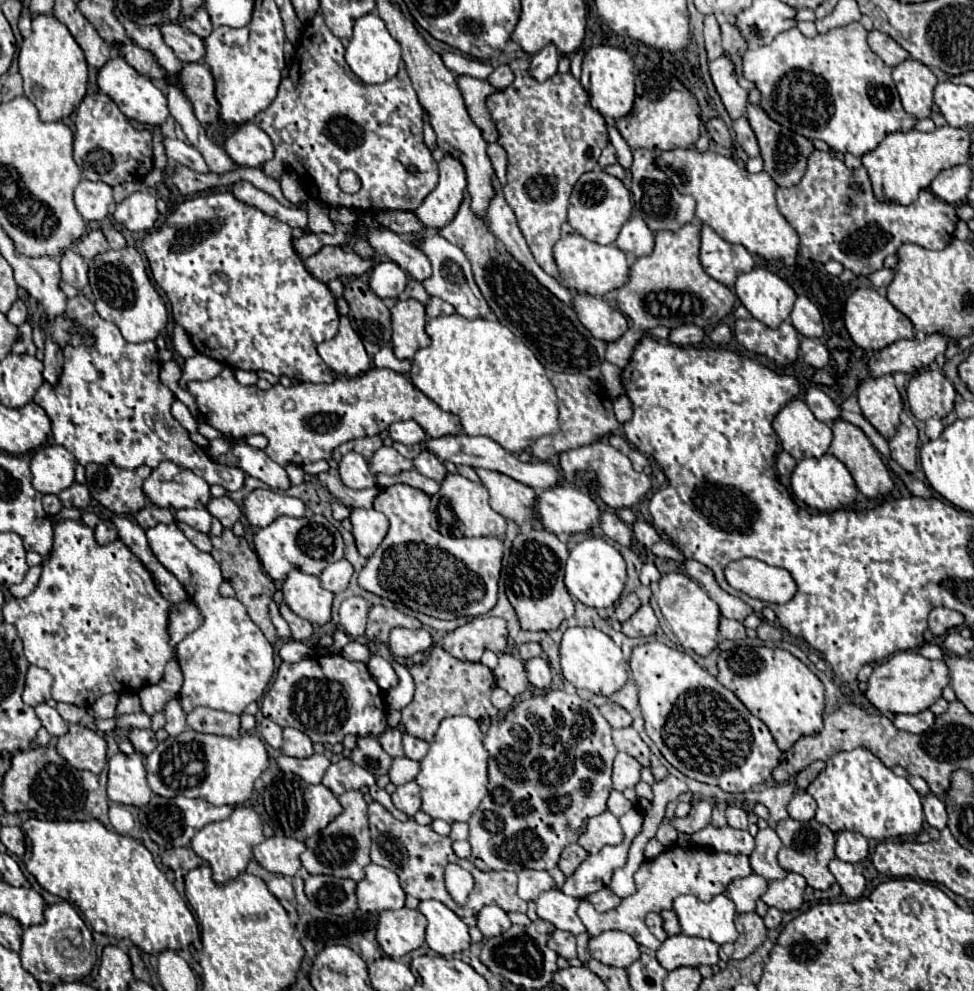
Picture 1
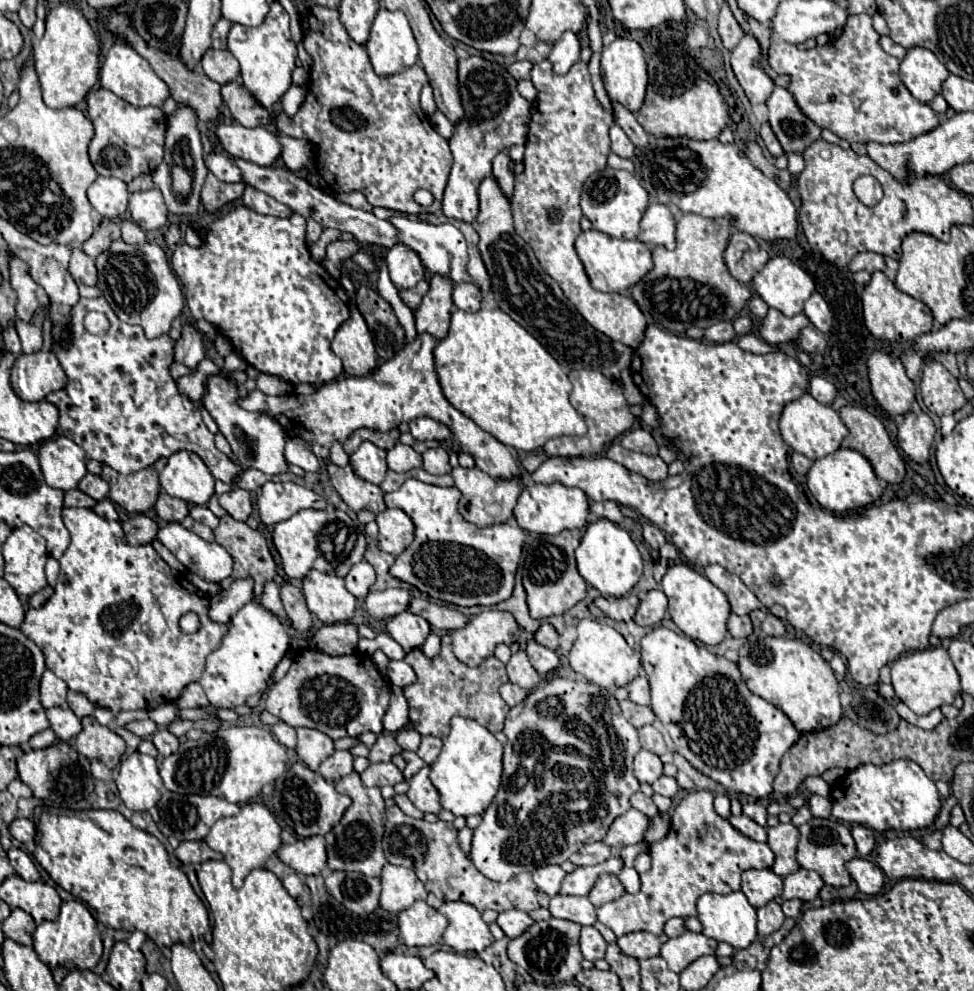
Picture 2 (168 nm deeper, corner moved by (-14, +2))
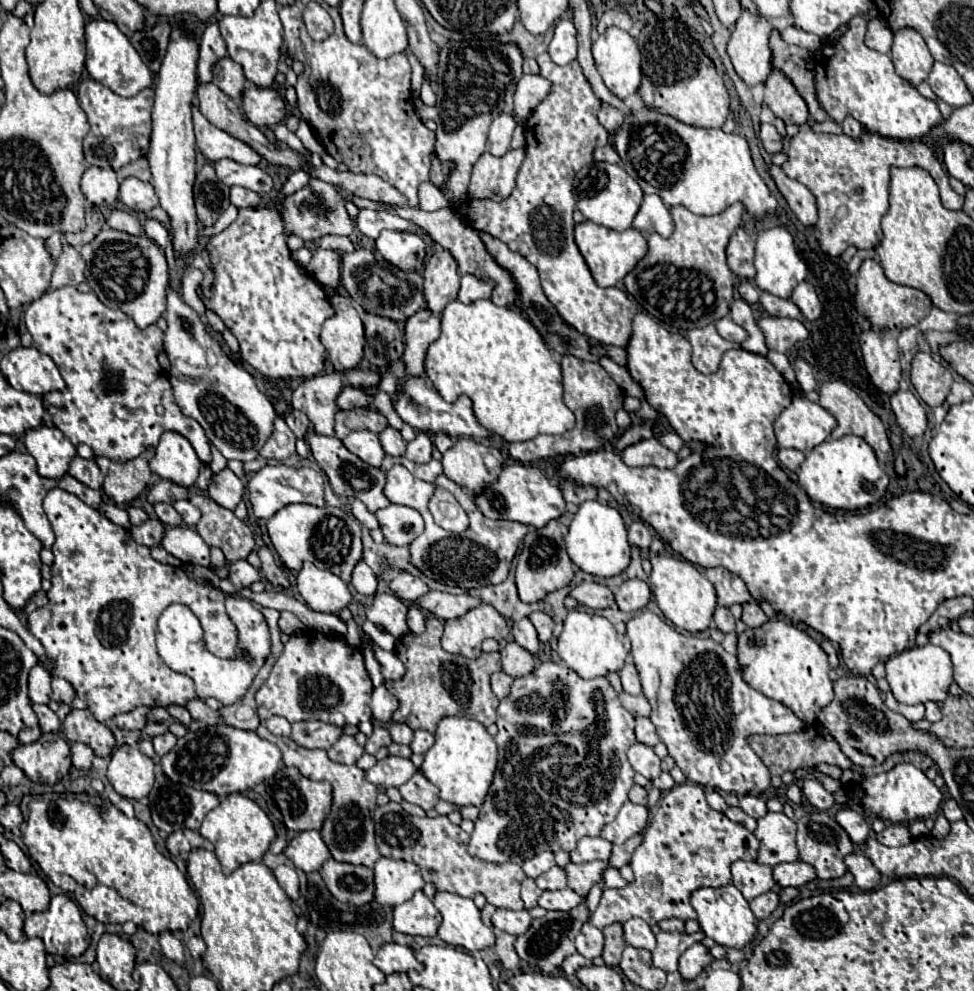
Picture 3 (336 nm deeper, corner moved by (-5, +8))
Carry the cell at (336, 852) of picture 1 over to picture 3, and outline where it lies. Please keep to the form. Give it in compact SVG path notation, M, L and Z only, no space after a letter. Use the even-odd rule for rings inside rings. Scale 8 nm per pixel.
M264 724L258 726L256 734L264 740L270 740L272 744L276 744L280 748L286 766L298 768L300 774L310 778L310 780L328 780L332 784L332 810L330 810L330 814L324 820L324 826L320 830L322 838L324 838L326 846L330 848L334 860L350 862L350 864L362 864L362 866L372 868L378 862L380 854L378 854L378 846L374 840L374 822L372 822L372 814L370 814L368 806L376 806L378 790L374 784L370 784L364 778L364 770L360 770L358 766L346 766L346 764L332 762L328 758L326 750L300 748L298 744L294 744L286 736L270 734Z

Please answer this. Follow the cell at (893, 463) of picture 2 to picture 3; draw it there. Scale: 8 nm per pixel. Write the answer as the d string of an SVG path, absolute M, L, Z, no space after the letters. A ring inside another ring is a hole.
M838 380L822 382L820 388L818 388L818 394L820 394L818 404L820 404L824 410L828 410L828 412L836 418L836 422L838 422L838 426L836 426L834 432L832 432L832 438L840 438L840 436L846 436L846 434L860 436L860 438L864 438L864 440L874 448L874 452L876 452L876 456L878 456L878 460L880 460L880 464L888 464L888 462L894 460L892 448L890 448L890 442L888 442L886 428L884 428L882 420L862 402L862 398L860 398L850 386L846 386L844 382L838 382Z

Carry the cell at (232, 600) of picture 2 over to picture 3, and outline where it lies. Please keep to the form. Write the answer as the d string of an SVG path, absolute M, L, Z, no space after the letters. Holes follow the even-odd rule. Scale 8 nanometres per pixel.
M238 560L232 564L230 568L230 582L236 588L248 588L252 582L262 580L260 570L256 570L254 566L250 566L246 560Z

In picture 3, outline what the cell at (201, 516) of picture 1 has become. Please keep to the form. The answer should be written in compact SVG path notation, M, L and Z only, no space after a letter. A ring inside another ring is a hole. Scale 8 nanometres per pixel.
M178 500L172 504L176 508L176 512L182 516L184 526L196 526L200 520L200 510L190 502L190 500Z

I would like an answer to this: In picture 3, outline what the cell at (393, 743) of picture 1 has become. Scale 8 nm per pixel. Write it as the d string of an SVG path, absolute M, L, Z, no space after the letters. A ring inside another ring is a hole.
M390 724L390 736L392 736L392 740L396 742L396 744L410 744L412 742L412 736L414 736L414 732L412 732L412 728L408 728L406 724Z

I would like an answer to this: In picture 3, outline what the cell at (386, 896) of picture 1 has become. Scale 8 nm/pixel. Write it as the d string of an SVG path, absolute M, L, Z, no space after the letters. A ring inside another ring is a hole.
M380 858L374 866L376 896L378 904L396 906L414 896L416 890L424 888L422 874L414 862Z

